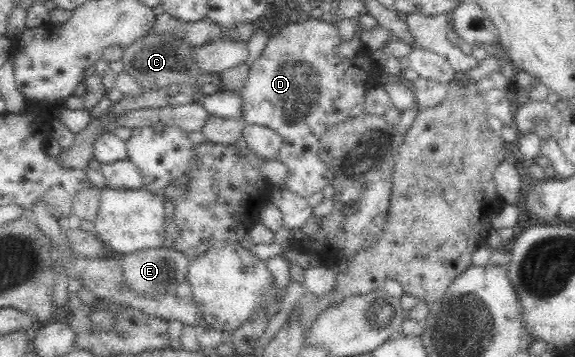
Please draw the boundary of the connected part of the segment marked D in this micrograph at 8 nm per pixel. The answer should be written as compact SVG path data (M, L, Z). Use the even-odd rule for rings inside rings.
M309 17L302 22L287 24L274 37L268 39L263 51L249 66L245 87L236 90L243 98L244 111L241 120L250 125L271 127L281 135L282 147L278 159L289 170L285 189L305 199L322 193L334 179L332 169L323 163L319 156L320 140L324 133L347 119L357 118L366 113L365 97L377 84L380 74L378 63L372 59L369 49L362 48L351 57L339 56L337 51L343 42L345 39L341 36L339 27L335 22L329 22L327 17Z

